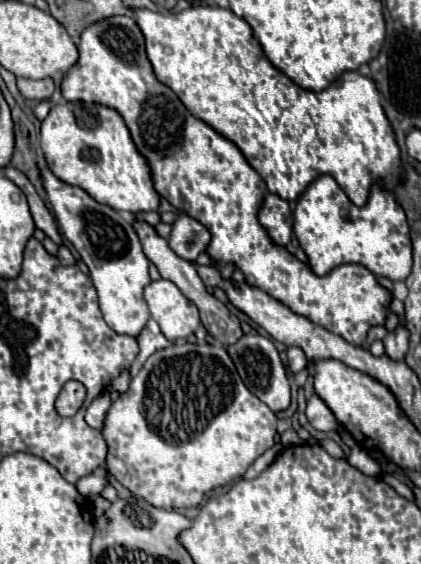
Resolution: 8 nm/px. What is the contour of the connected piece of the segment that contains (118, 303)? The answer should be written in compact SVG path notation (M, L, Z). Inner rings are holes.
M48 167L42 169L44 187L54 207L54 215L68 241L76 247L82 261L88 265L92 283L98 291L98 301L106 323L120 335L138 337L150 319L148 305L142 297L144 287L150 283L148 257L142 251L140 239L128 219L128 215L98 203L80 187L72 187L60 181Z

